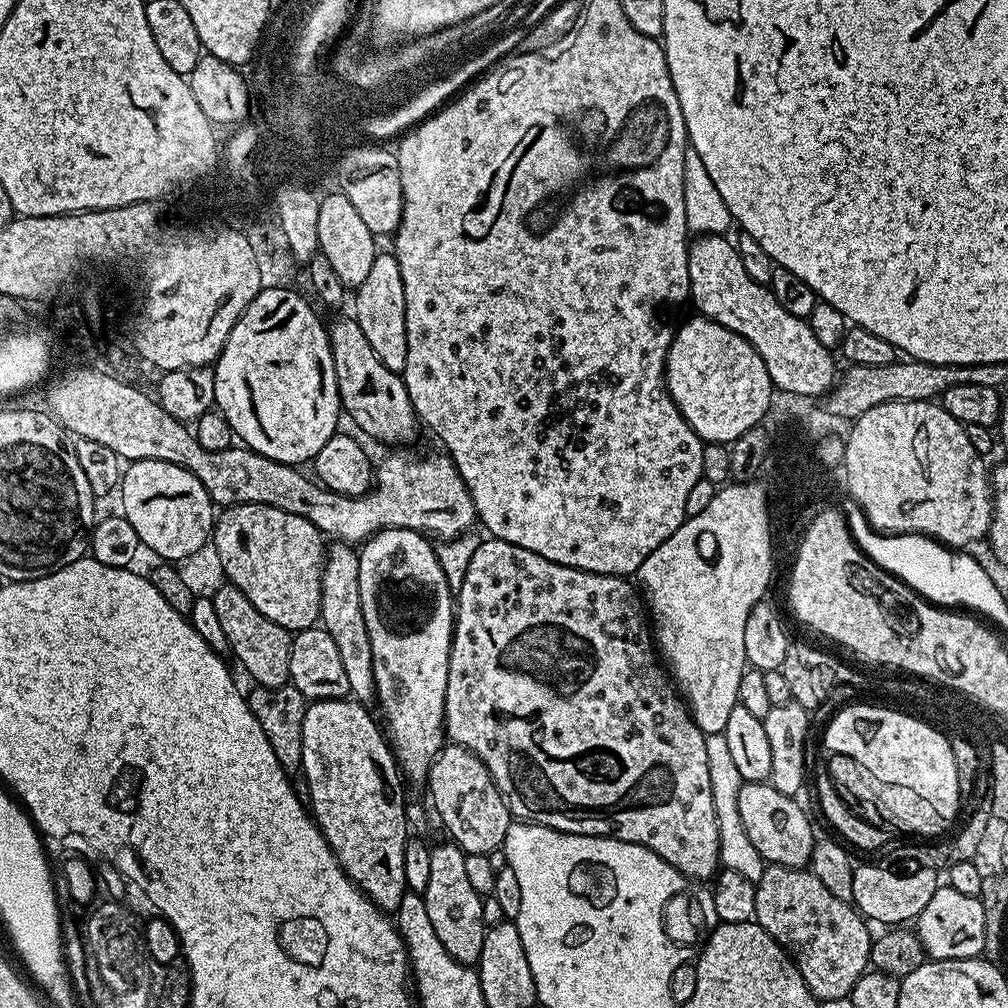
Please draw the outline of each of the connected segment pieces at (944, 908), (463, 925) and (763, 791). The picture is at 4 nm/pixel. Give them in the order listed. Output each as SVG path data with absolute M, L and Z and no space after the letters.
M947 886L937 887L934 898L926 902L926 910L922 910L914 921L914 931L922 942L924 955L930 960L974 960L981 955L983 942L986 939L986 913L979 896L961 894Z
M443 842L430 851L430 882L426 882L423 892L426 914L434 925L434 934L438 934L442 946L446 946L458 962L472 966L482 953L482 944L486 925L482 916L482 897L470 886L466 878L466 853L451 842Z
M744 783L740 787L738 794L738 814L742 814L742 826L754 842L754 850L768 864L781 864L787 868L804 868L811 861L812 850L814 847L814 835L812 836L812 824L808 821L808 816L804 813L804 808L800 805L799 799L782 794L774 790L770 783Z

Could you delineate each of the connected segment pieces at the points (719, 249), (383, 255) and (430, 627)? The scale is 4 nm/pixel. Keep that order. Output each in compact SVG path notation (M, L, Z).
M700 234L689 243L688 246L688 273L691 282L688 283L690 304L698 310L699 315L707 316L708 319L724 324L726 330L746 338L754 350L766 362L766 370L770 374L773 385L777 389L788 389L793 394L808 395L820 398L831 389L838 376L838 367L831 360L830 350L822 346L815 338L811 326L806 323L805 317L795 316L780 308L778 298L774 298L771 290L766 290L765 285L756 284L754 278L746 274L746 266L738 258L738 250L727 235L710 236Z
M381 251L376 255L374 266L370 266L370 274L366 274L359 288L355 289L354 296L354 318L358 326L362 326L362 334L366 334L374 354L378 354L386 370L403 373L406 366L406 298L402 290L402 274L391 251Z
M381 528L376 535L363 541L359 549L358 566L362 614L366 618L370 650L374 654L375 703L380 704L379 715L382 720L384 715L386 739L392 755L396 757L399 771L420 785L427 781L432 761L446 743L444 703L454 627L454 588L448 585L448 576L431 542L427 535L415 532L412 528Z

